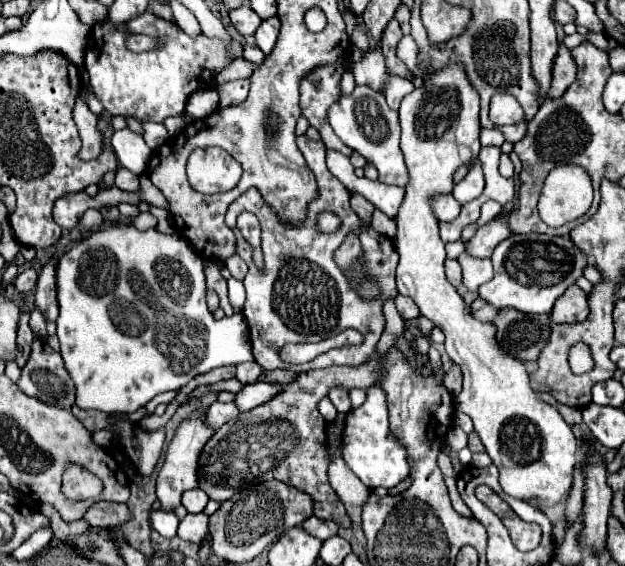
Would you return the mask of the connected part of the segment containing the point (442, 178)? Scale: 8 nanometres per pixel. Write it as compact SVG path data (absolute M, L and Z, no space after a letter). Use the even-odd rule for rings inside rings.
M460 63L436 71L430 81L424 81L420 89L414 89L402 99L400 147L408 165L410 183L396 217L396 249L400 253L396 283L398 293L408 295L420 313L444 331L446 353L460 365L464 375L464 387L454 399L454 407L474 421L474 431L500 469L502 489L512 497L536 501L544 509L556 505L572 487L576 439L562 415L532 391L524 363L498 351L494 325L476 321L456 289L446 281L444 241L438 235L438 219L428 201L432 195L450 193L454 171L474 159L476 153L470 149L480 149L478 109L478 93L470 87Z

